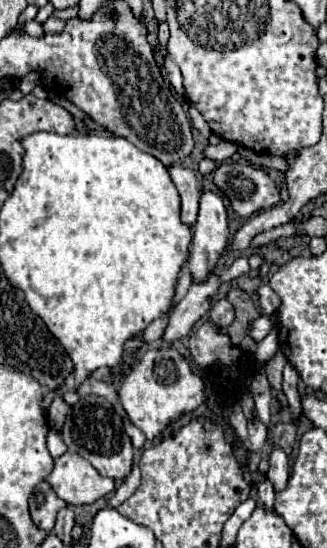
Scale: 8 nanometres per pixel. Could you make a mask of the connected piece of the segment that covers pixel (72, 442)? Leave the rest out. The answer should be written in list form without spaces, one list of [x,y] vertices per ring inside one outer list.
[[[97,394],[81,396],[79,402],[75,402],[69,408],[61,434],[67,448],[71,452],[77,452],[85,460],[89,460],[93,468],[99,470],[99,474],[121,480],[131,472],[131,460],[133,460],[131,438],[125,432],[121,416],[115,412],[113,404],[109,404],[103,396],[97,396]]]

